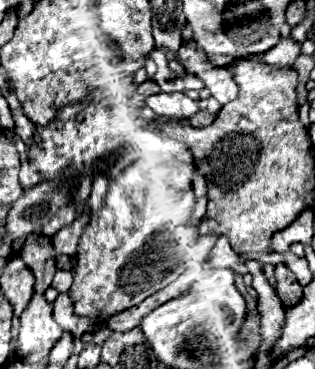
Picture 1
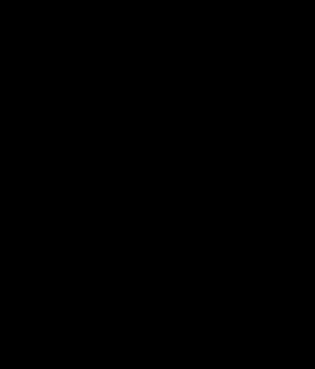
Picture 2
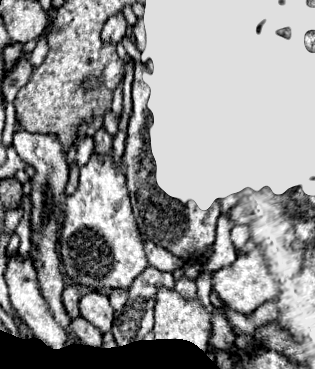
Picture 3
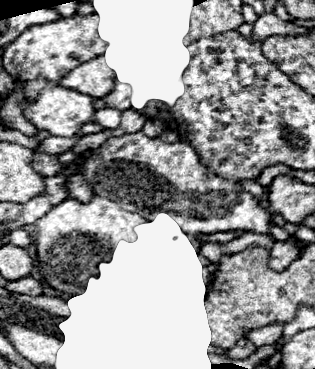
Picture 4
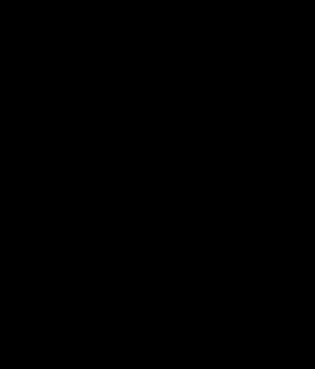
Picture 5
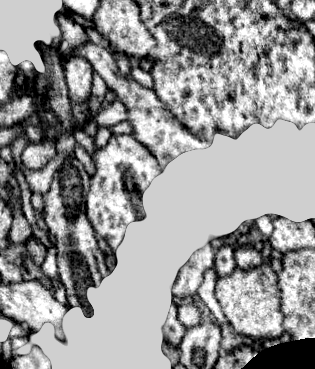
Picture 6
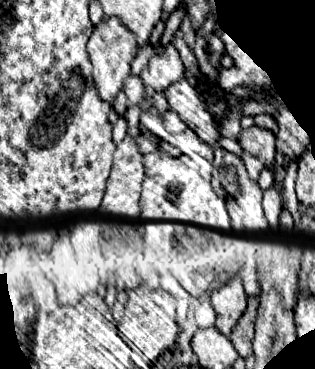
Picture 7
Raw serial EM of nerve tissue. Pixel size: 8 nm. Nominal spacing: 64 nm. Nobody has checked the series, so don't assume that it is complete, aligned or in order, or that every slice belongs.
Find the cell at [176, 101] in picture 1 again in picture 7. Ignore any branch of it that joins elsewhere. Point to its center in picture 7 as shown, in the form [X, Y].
[113, 48]

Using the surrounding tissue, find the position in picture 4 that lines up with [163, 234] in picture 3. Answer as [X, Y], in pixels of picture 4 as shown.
[111, 184]

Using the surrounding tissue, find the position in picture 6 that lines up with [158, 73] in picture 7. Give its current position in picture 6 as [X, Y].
[85, 50]

